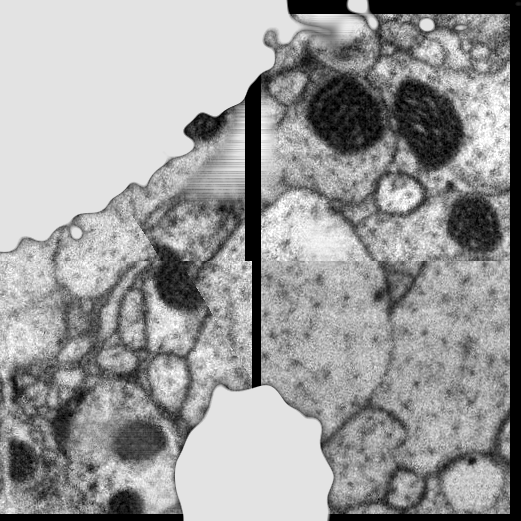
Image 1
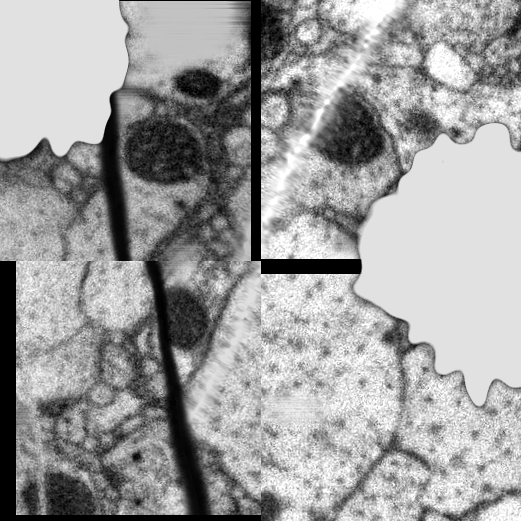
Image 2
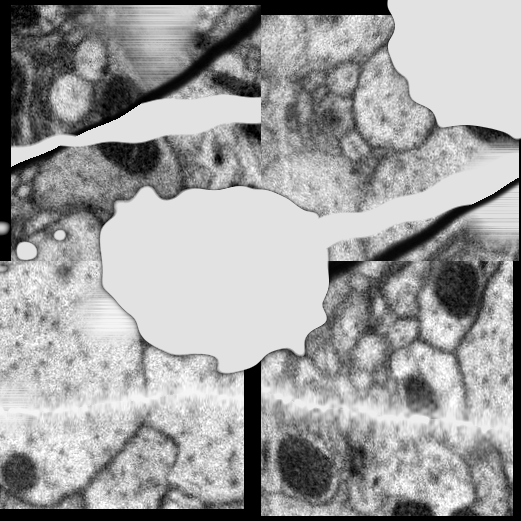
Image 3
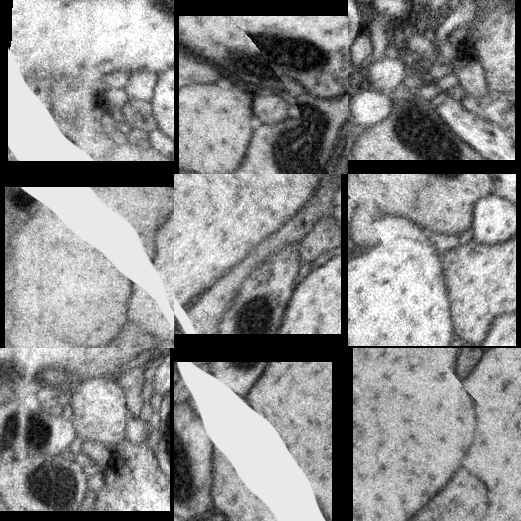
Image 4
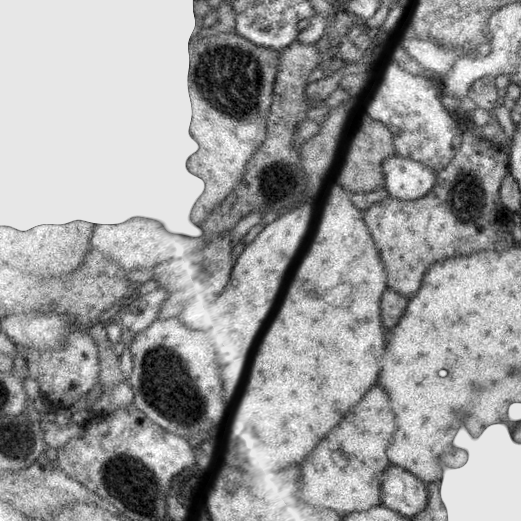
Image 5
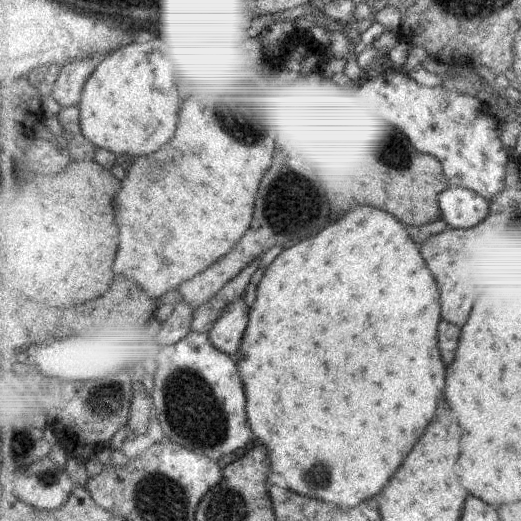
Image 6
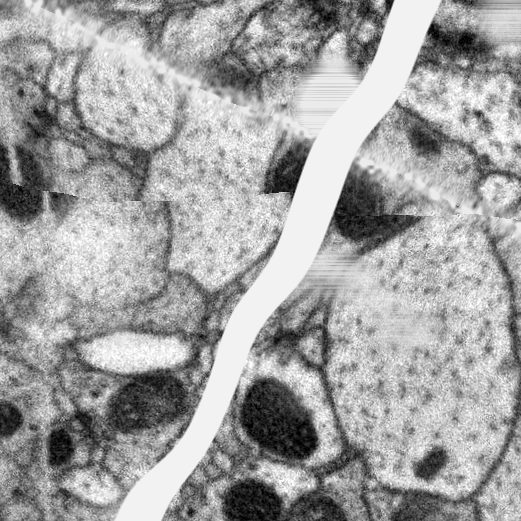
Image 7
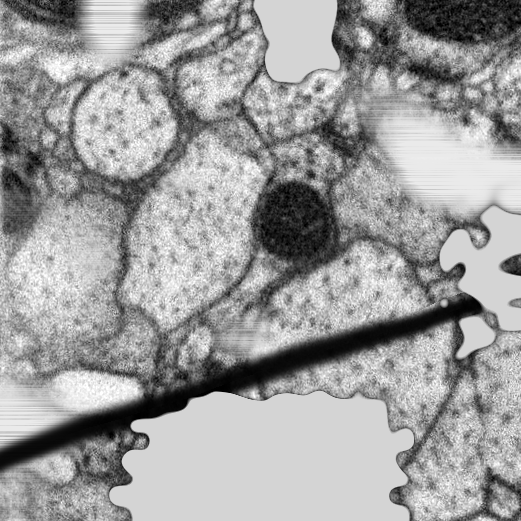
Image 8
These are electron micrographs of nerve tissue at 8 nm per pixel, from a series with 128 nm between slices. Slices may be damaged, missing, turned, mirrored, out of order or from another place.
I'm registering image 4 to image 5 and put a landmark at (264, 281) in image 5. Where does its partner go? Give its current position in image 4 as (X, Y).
(327, 325)

